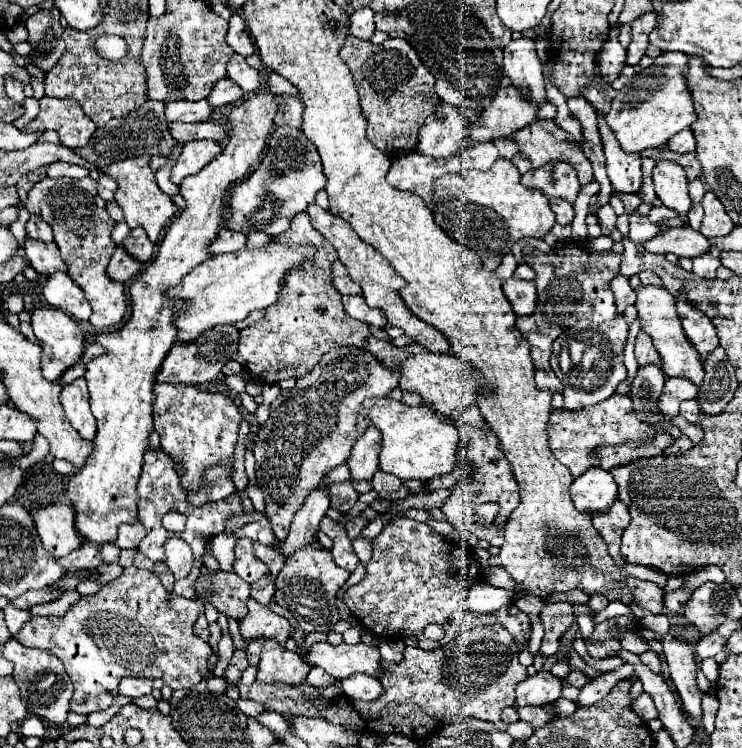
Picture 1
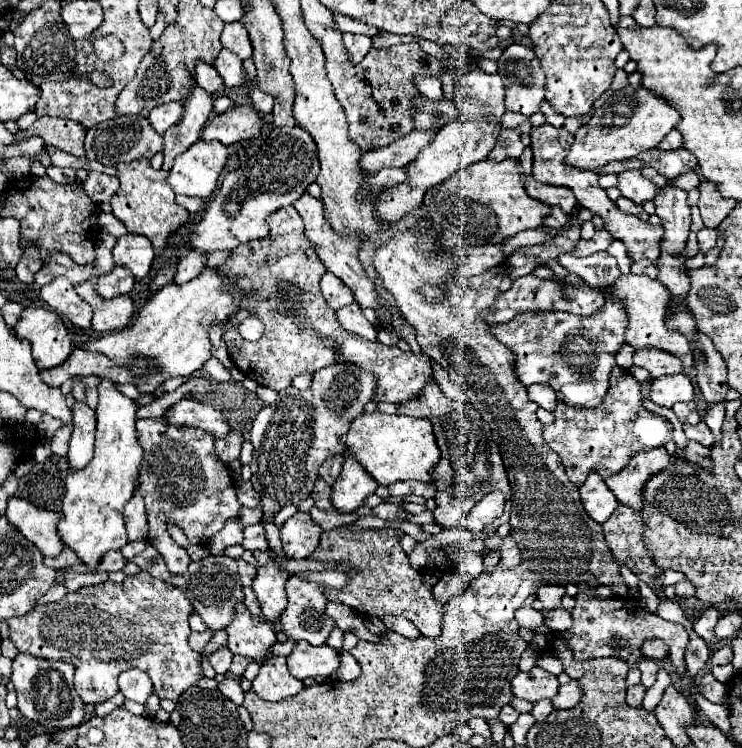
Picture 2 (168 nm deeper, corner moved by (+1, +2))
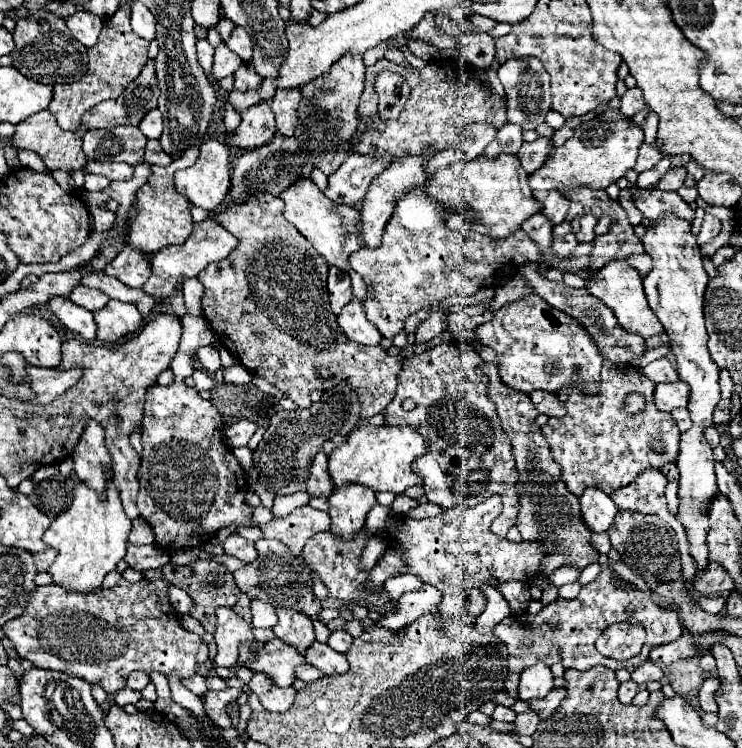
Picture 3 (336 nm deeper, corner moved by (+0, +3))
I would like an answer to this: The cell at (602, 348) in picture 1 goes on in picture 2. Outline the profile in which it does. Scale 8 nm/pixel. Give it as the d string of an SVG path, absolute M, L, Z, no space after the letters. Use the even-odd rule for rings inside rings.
M606 288L606 302L604 308L598 314L592 316L576 316L570 312L550 312L550 314L520 314L520 318L514 318L504 324L496 324L492 328L492 334L500 342L504 342L514 354L516 354L516 374L524 386L546 382L550 384L558 400L562 400L568 406L574 408L596 408L604 400L604 394L608 390L610 372L616 366L616 352L624 344L624 334L628 326L628 314L622 300L618 300L610 288Z

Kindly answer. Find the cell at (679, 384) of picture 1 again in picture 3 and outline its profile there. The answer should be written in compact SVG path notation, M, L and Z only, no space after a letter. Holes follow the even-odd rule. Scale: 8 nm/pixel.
M685 381L661 383L655 387L655 405L661 411L673 411L677 407L687 407L689 403L689 385Z

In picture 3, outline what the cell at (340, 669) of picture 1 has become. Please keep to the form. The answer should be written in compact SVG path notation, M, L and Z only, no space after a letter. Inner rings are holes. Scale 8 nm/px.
M271 639L261 649L257 649L257 653L243 665L253 673L265 673L273 681L273 685L289 687L295 681L293 669L299 663L305 663L303 655L289 649L289 645L285 645L283 641Z

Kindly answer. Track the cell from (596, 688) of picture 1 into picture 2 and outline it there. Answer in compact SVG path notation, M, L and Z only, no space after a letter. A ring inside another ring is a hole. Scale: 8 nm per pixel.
M570 680L568 684L560 686L556 698L552 698L552 704L554 704L554 708L574 708L580 704L582 696L584 696L584 692L582 692L580 682Z

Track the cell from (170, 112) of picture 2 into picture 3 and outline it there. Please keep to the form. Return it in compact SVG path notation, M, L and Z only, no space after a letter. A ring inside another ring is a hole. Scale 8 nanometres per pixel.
M159 109L149 111L149 113L143 117L143 121L139 123L139 129L141 129L141 133L143 133L147 139L159 139L159 137L161 137L161 131L163 131L163 119L161 119Z

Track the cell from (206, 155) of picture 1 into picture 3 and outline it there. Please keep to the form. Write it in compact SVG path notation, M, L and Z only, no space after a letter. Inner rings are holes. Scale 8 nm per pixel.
M205 141L199 149L199 159L193 167L181 169L175 173L175 189L177 193L185 195L193 205L215 211L227 197L227 191L231 187L231 177L229 177L229 147L219 143L219 141Z

